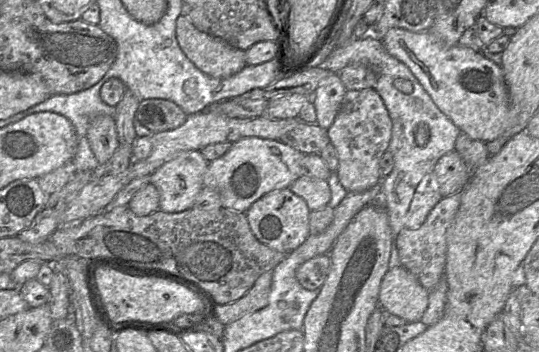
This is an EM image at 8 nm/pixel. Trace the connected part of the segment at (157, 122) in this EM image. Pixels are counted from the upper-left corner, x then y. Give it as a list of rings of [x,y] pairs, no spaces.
[[[146,99],[140,101],[136,119],[153,133],[173,130],[181,126],[188,115],[173,101]]]

